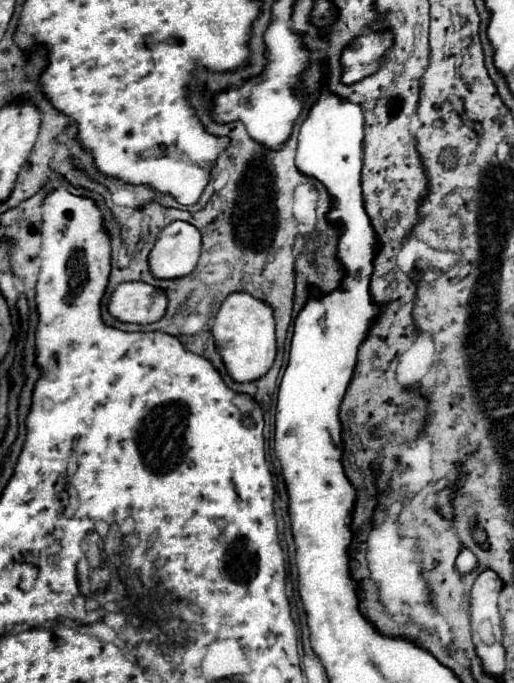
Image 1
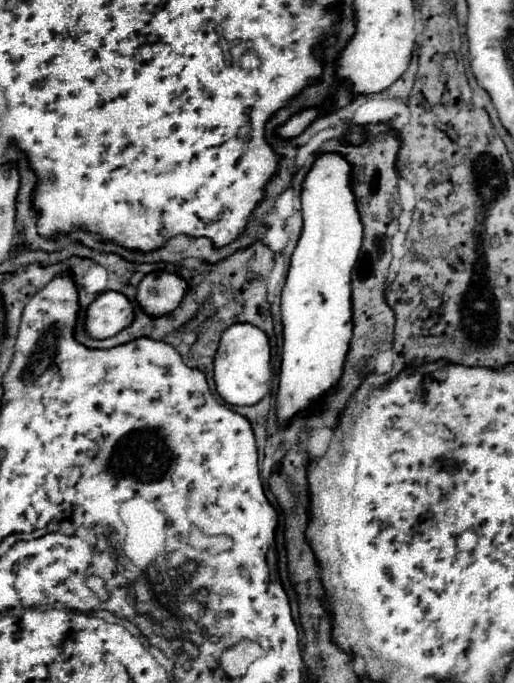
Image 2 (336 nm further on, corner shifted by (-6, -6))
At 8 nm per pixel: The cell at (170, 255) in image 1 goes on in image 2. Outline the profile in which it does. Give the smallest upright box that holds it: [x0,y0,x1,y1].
[136,271,186,317]

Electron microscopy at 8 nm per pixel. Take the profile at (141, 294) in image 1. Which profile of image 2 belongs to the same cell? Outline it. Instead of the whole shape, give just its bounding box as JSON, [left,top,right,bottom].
[84,291,132,339]

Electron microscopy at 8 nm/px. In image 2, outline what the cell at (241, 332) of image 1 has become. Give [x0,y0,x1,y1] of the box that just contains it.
[214,323,270,405]

